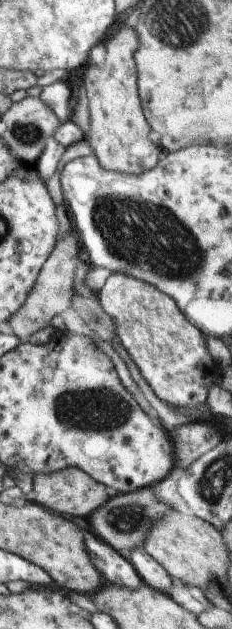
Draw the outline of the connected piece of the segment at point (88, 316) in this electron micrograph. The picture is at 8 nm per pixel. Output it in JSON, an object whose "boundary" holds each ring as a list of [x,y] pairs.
{"boundary":[[[73,285],[71,307],[73,307],[75,313],[83,320],[84,326],[90,327],[101,341],[111,343],[113,337],[117,337],[117,333],[115,333],[115,323],[113,323],[111,317],[105,313],[105,309],[103,309],[103,305],[101,305],[99,293],[93,293],[93,295],[89,295],[89,297],[85,299],[85,297],[81,297],[81,295],[75,291],[75,285]]]}

